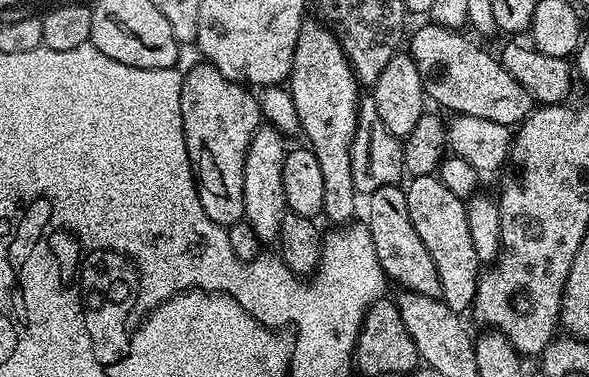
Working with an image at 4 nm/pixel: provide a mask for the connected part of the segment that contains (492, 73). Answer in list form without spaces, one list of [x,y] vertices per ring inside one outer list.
[[[426,24],[415,35],[410,35],[409,53],[411,59],[417,64],[417,72],[421,74],[423,81],[423,93],[428,99],[431,98],[439,106],[448,106],[455,114],[465,116],[481,116],[485,120],[493,120],[502,126],[514,127],[523,121],[533,109],[533,99],[526,86],[521,85],[503,67],[502,61],[495,58],[487,50],[482,50],[475,42],[470,42],[459,30],[450,30],[447,26]]]

